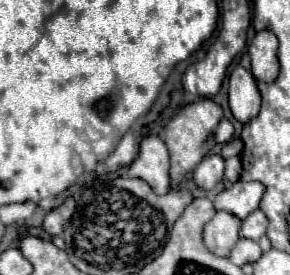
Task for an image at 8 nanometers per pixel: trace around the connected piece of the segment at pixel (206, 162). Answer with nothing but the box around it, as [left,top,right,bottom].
[194,155,224,189]

